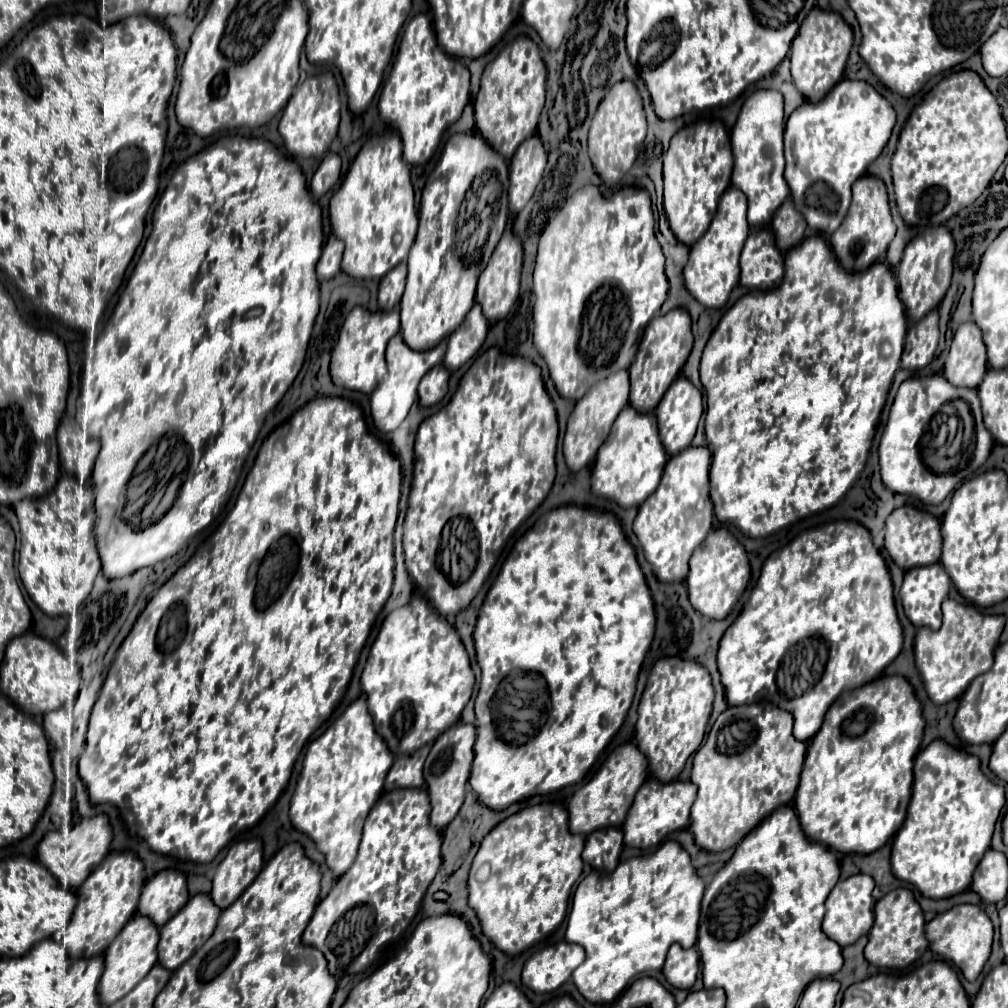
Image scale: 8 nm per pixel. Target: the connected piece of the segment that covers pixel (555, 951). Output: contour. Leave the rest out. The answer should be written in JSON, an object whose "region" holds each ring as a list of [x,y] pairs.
{"region":[[[560,942],[536,952],[522,970],[522,984],[534,992],[552,992],[584,962],[584,948]]]}

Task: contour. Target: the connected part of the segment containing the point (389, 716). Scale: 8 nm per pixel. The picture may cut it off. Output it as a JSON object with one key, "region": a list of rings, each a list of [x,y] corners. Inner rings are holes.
{"region":[[[416,596],[406,606],[392,610],[384,618],[382,628],[370,648],[360,682],[368,696],[368,712],[374,720],[376,732],[386,740],[390,750],[408,754],[428,742],[434,742],[440,732],[460,720],[460,714],[472,696],[474,672],[456,628],[446,618],[438,616],[428,600]]]}

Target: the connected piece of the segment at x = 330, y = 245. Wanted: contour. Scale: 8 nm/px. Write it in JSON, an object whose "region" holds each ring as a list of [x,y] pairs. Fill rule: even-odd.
{"region":[[[330,236],[330,240],[326,242],[326,246],[322,250],[318,266],[316,266],[318,280],[330,280],[330,278],[334,278],[340,272],[342,252],[344,252],[344,242],[336,240],[334,236]]]}

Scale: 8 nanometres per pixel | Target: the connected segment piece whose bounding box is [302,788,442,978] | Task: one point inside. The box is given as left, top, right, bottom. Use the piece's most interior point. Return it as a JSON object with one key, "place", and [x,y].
{"place":[399,855]}

